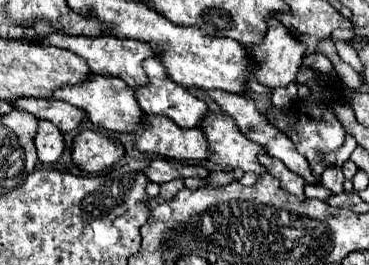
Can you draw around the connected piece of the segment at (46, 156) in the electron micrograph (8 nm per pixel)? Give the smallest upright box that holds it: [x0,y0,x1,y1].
[35,121,65,163]

